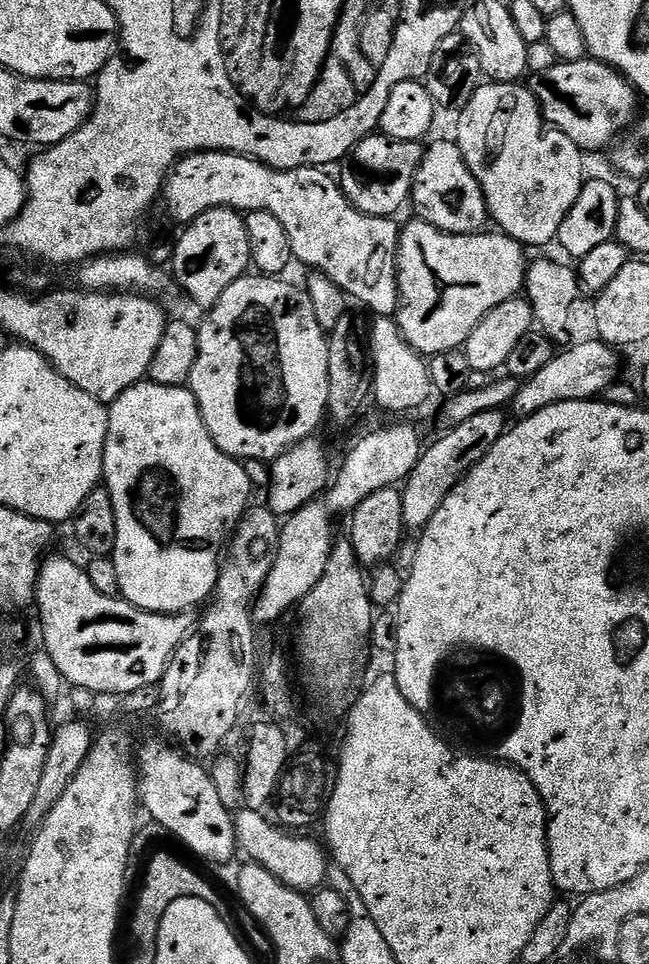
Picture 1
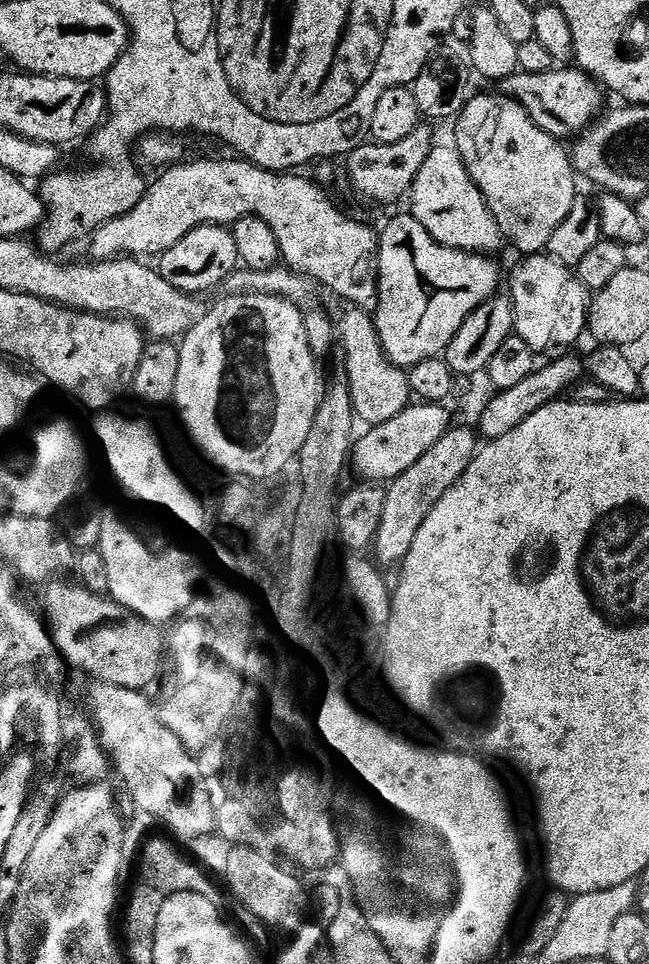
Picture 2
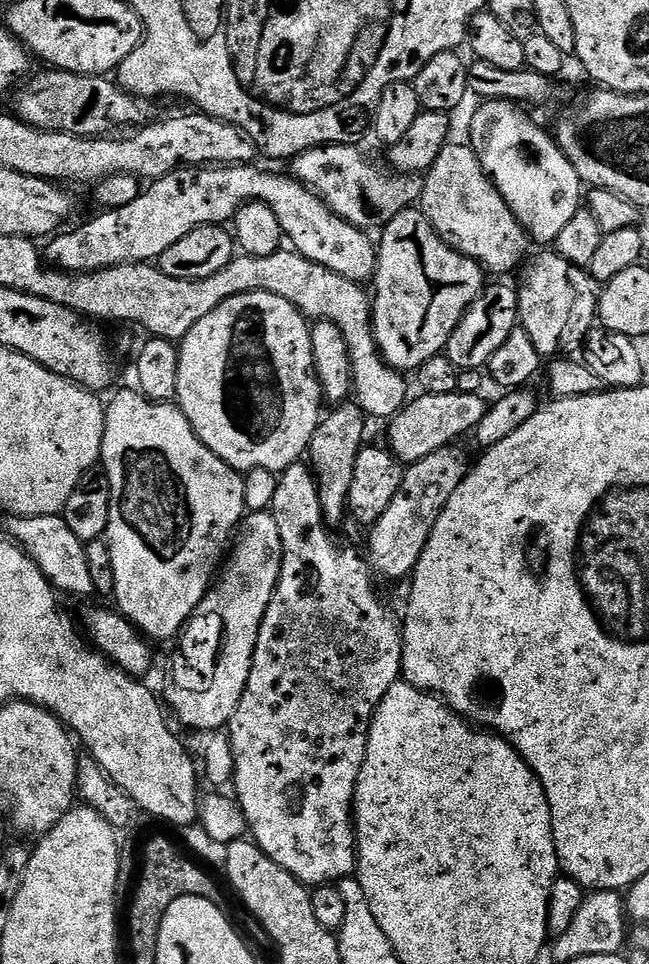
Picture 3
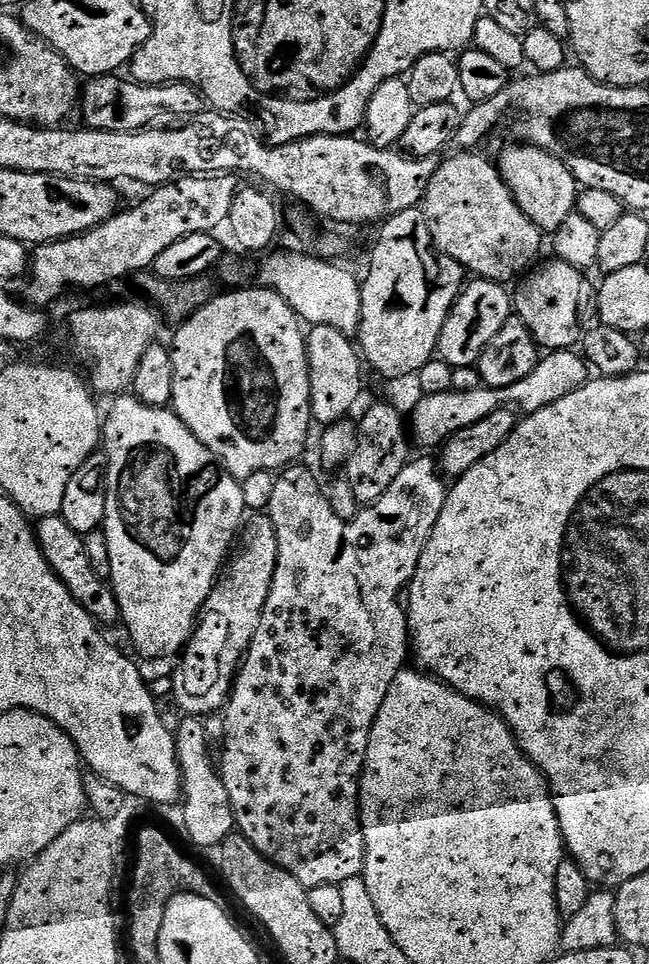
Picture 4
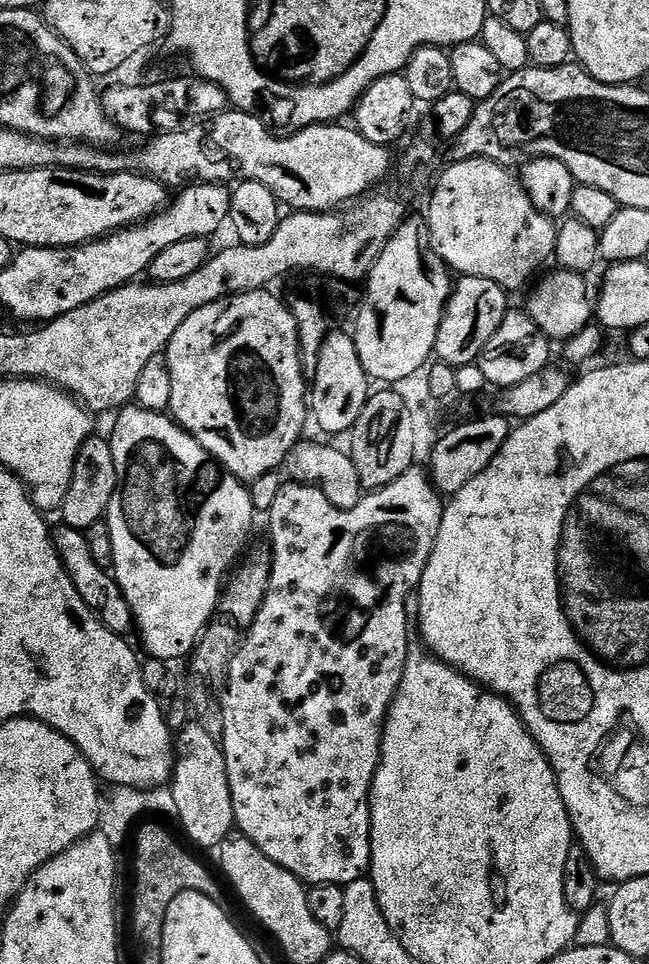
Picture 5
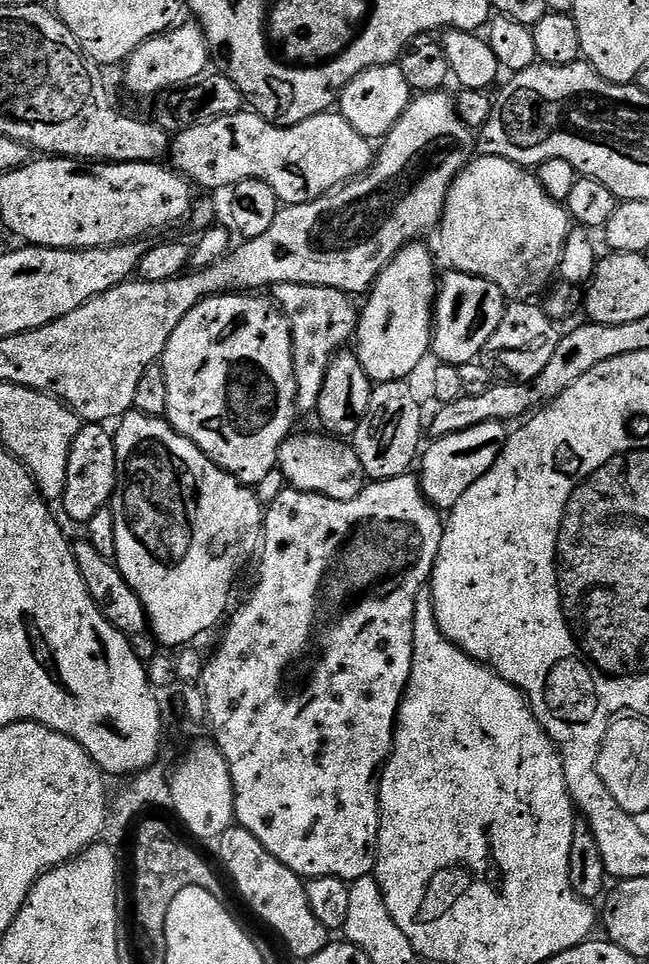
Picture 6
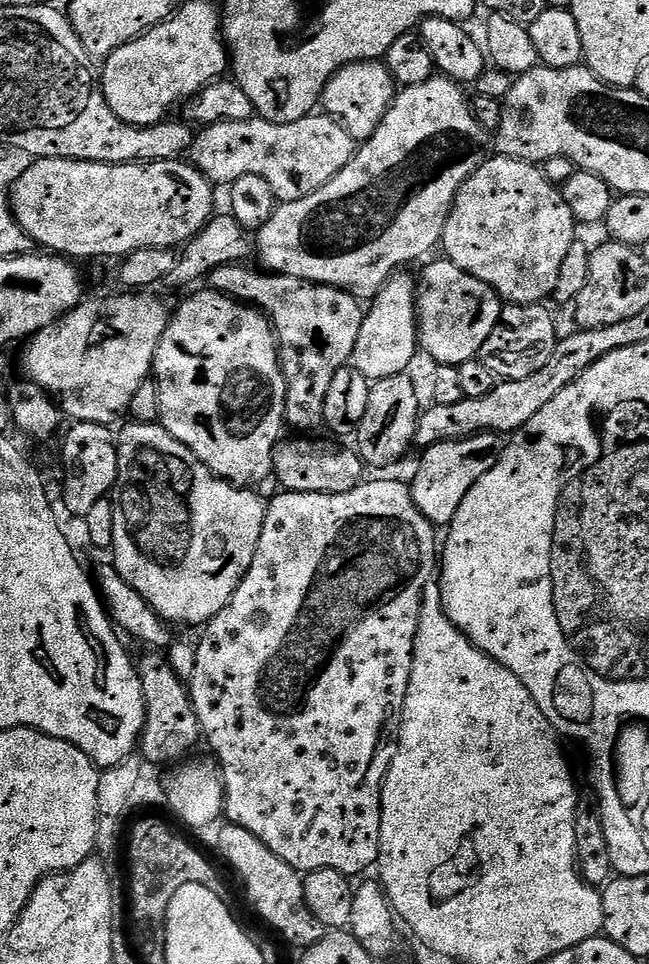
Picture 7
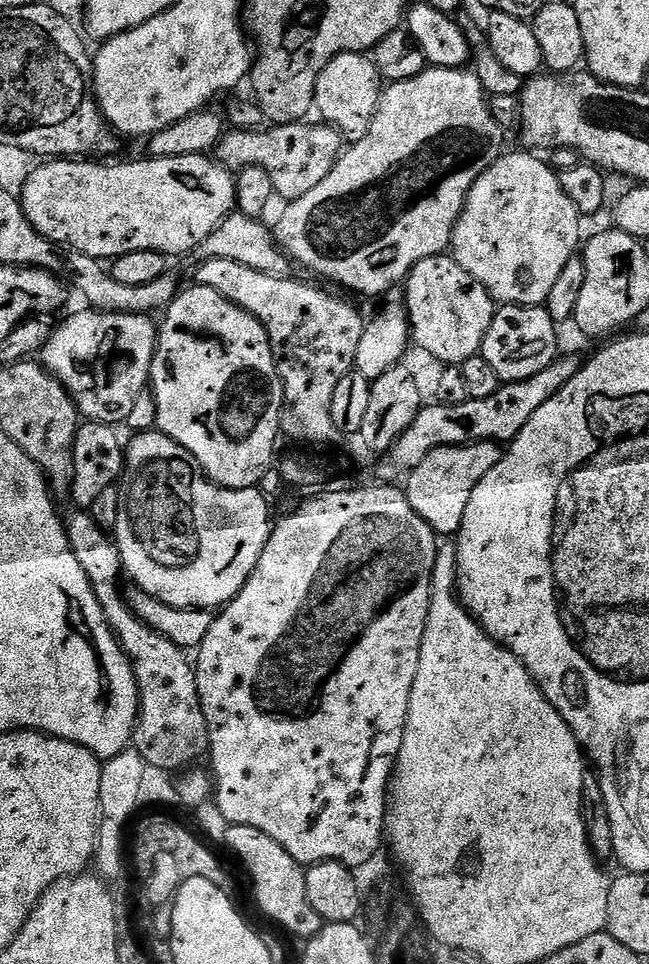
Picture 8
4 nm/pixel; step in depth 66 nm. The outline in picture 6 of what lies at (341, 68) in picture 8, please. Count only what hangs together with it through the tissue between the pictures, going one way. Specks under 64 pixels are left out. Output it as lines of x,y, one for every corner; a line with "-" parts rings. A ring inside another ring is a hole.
399,63
383,64
362,70
362,74
343,88
338,97
338,112
369,142
380,142
394,130
398,118
402,118
413,99
412,87
406,82
406,74
402,74

